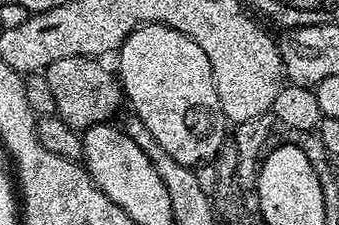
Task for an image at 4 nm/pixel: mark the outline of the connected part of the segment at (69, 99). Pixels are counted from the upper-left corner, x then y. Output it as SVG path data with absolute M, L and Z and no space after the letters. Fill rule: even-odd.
M68 58L67 60L55 60L43 71L47 84L51 86L51 93L57 105L56 117L62 118L71 129L78 132L90 130L93 126L99 126L113 120L120 108L123 106L123 91L120 81L115 77L114 71L105 66L100 66L100 61L91 58Z

